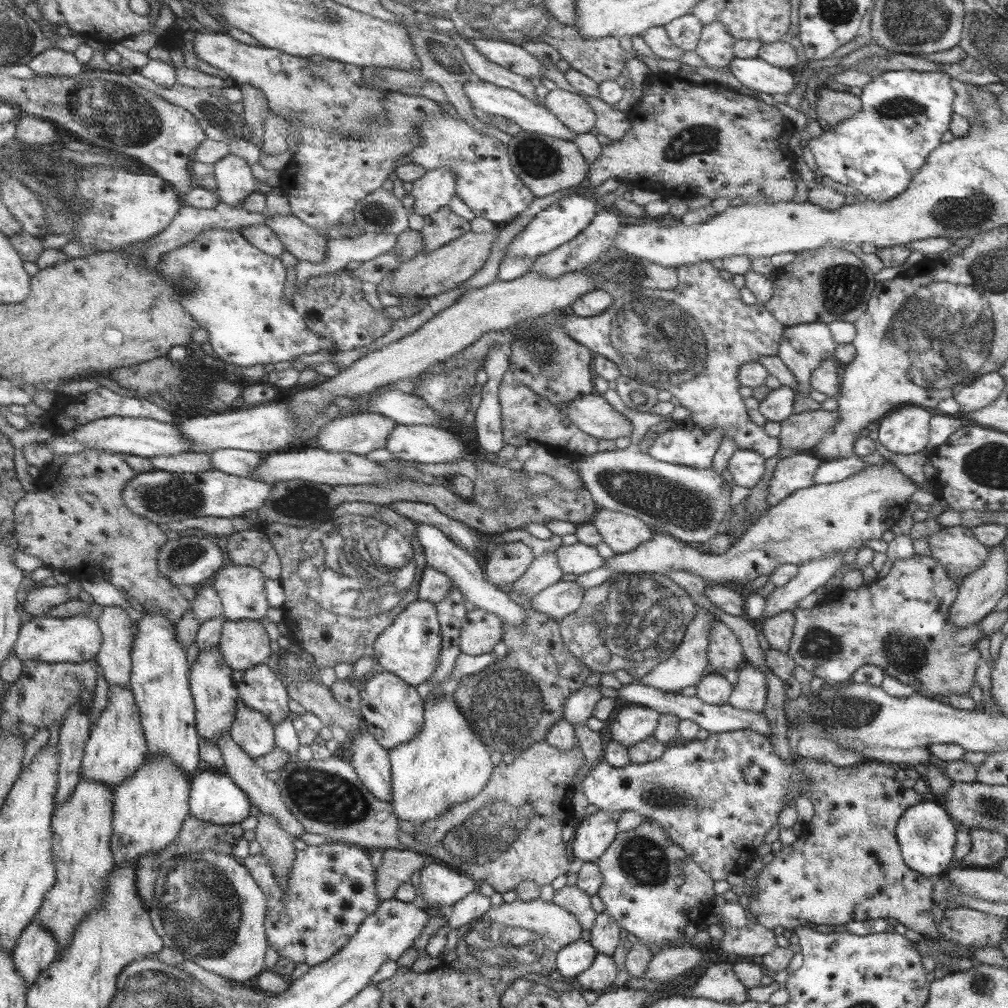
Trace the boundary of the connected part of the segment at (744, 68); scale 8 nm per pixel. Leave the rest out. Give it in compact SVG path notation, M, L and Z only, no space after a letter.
M734 57L728 67L742 86L772 96L774 94L788 96L798 81L794 70L772 66L758 57Z

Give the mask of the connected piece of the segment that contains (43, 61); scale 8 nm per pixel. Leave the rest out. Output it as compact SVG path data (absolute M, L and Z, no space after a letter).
M52 47L50 50L37 56L29 66L38 76L65 76L74 78L88 69L87 65L78 60L74 52L68 52L60 47Z

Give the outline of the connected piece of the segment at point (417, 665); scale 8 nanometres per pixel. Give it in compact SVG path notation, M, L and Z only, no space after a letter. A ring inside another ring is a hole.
M419 598L408 605L376 640L373 657L382 666L383 671L392 673L404 679L409 686L417 688L426 683L437 672L441 664L442 630L437 606L430 601Z

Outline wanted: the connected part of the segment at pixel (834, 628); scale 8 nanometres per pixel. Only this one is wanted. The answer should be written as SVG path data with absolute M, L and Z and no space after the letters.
M915 553L905 559L896 559L890 572L875 583L863 584L856 590L845 590L839 586L827 592L821 604L810 609L795 609L792 613L796 616L796 626L787 654L797 666L831 686L841 682L852 683L852 676L858 668L872 665L884 670L896 681L913 686L916 693L945 697L968 695L972 686L977 684L982 654L974 648L978 640L984 638L984 633L979 623L962 628L949 622L949 612L957 600L956 596L958 586L950 580L946 567L937 558Z

